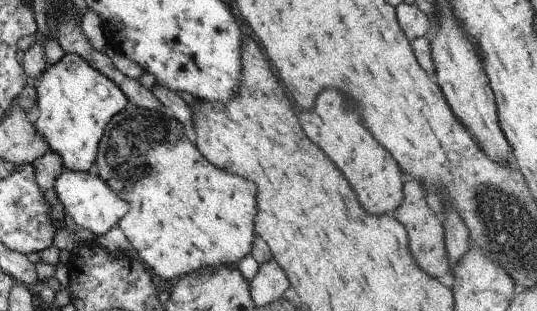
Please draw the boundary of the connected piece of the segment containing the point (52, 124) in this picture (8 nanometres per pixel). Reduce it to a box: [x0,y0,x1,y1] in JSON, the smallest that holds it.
[33,52,129,172]

